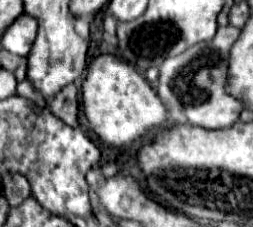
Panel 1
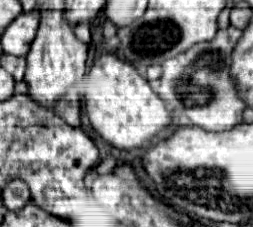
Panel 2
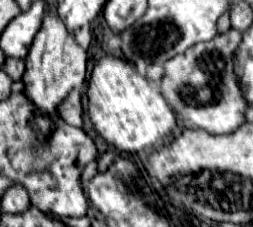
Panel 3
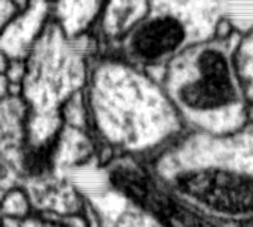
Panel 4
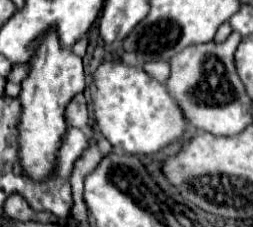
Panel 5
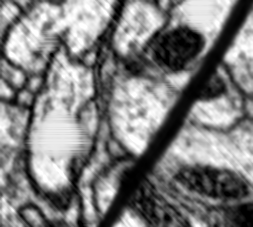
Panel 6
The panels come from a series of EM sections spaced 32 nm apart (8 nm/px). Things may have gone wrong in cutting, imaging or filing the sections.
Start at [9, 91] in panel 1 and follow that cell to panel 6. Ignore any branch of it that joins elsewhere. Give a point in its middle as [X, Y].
[5, 91]

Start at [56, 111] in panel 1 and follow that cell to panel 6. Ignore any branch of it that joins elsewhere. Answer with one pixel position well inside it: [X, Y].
[88, 120]

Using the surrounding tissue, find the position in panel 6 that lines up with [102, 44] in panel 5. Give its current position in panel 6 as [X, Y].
[117, 52]

